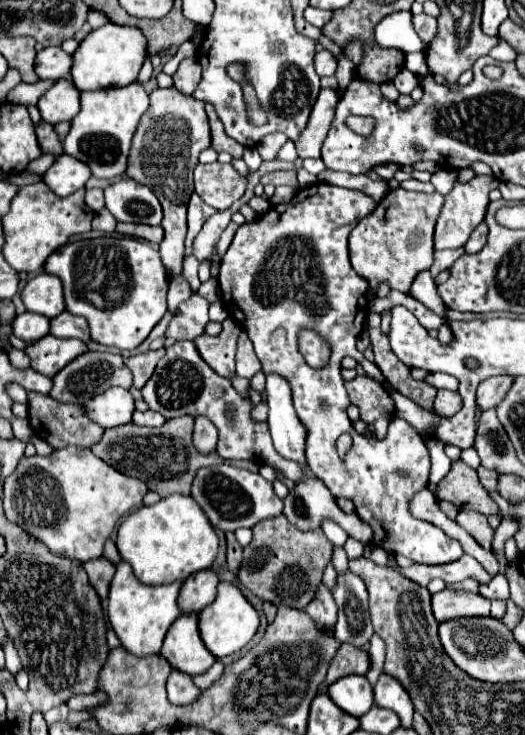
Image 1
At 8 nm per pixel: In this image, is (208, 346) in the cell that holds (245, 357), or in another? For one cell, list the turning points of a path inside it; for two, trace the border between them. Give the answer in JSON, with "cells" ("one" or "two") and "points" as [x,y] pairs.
{"cells":"two","points":[[237,374],[235,368],[235,354],[237,349],[237,340],[240,336],[240,333],[243,330]]}

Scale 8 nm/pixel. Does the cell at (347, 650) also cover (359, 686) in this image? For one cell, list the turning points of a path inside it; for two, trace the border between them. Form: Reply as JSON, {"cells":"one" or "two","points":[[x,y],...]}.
{"cells":"two","points":[[325,689],[332,685],[332,683],[338,681],[338,679],[341,679],[346,675],[356,674],[366,676]]}

